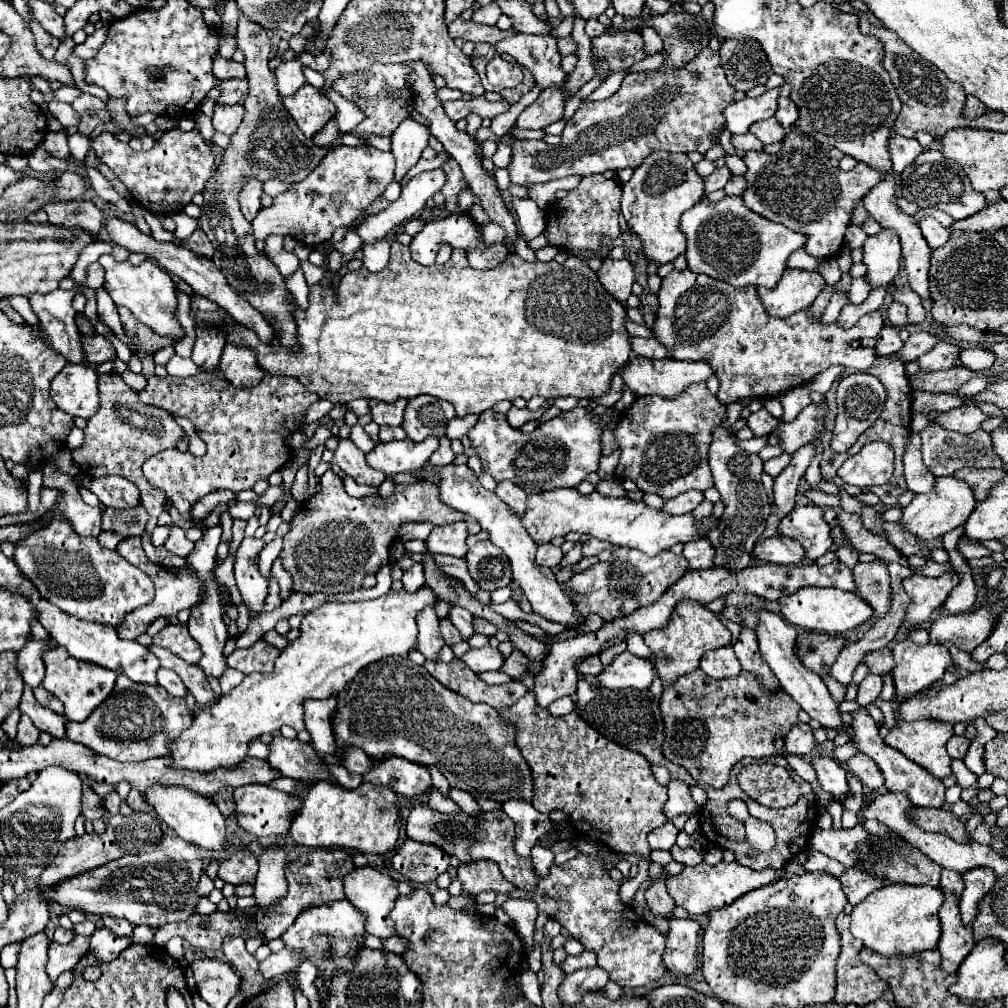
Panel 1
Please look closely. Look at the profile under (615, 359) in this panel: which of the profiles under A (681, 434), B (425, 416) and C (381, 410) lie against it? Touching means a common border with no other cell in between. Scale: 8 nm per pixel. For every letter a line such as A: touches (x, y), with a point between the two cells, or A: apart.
A: apart
B: touches (437, 398)
C: touches (388, 402)

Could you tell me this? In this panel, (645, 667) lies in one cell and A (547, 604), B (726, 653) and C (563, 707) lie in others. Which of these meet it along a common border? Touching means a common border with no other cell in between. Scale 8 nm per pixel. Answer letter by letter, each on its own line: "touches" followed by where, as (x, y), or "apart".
A: apart
B: apart
C: apart

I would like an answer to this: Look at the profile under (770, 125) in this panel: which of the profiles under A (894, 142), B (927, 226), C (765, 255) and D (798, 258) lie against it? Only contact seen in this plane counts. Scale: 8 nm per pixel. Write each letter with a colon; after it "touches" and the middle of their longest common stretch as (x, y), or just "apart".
A: apart
B: apart
C: apart
D: apart

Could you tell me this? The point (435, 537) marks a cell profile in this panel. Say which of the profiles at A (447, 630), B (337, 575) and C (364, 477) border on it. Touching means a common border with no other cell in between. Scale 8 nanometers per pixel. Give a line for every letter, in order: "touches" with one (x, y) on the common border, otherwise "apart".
A: apart
B: touches (455, 522)
C: apart

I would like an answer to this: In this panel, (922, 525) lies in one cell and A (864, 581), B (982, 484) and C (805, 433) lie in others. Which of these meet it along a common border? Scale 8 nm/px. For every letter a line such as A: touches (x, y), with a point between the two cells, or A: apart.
A: apart
B: touches (967, 486)
C: apart

